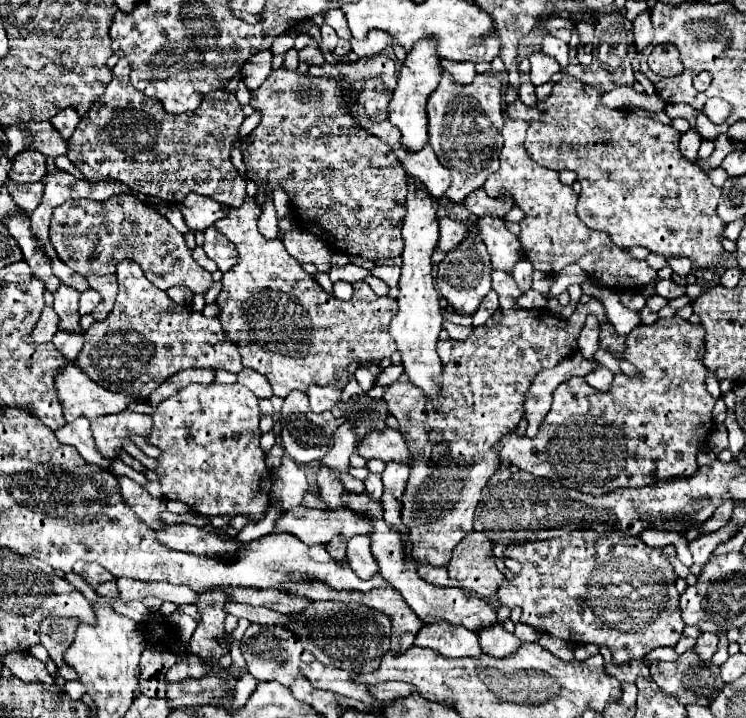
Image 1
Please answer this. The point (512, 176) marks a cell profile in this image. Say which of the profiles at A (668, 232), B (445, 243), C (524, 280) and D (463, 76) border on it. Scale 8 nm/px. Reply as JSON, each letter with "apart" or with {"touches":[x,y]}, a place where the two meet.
{"A":{"touches":[594,229]},"B":"apart","C":{"touches":[529,261]},"D":"apart"}

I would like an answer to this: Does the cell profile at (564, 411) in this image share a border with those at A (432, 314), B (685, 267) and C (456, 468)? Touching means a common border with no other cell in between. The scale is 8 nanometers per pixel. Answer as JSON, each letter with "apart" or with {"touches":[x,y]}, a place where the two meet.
{"A":"apart","B":"apart","C":{"touches":[500,442]}}

